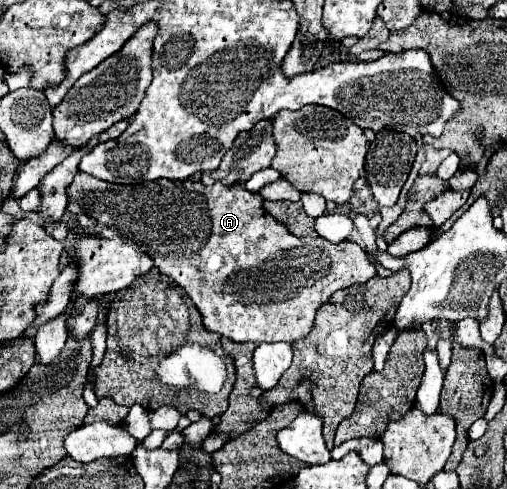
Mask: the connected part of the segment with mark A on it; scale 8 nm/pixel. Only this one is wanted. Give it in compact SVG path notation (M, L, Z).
M78 173L68 187L68 197L80 201L88 215L98 223L134 239L142 251L154 259L160 273L172 277L188 293L202 313L204 327L238 343L294 343L312 329L318 307L326 303L332 293L376 277L376 267L368 261L368 255L360 245L350 241L334 245L322 237L292 235L284 223L266 213L262 207L264 199L258 193L246 191L240 183L234 187L222 183L204 187L200 181L192 179L158 179L140 185L116 185Z

